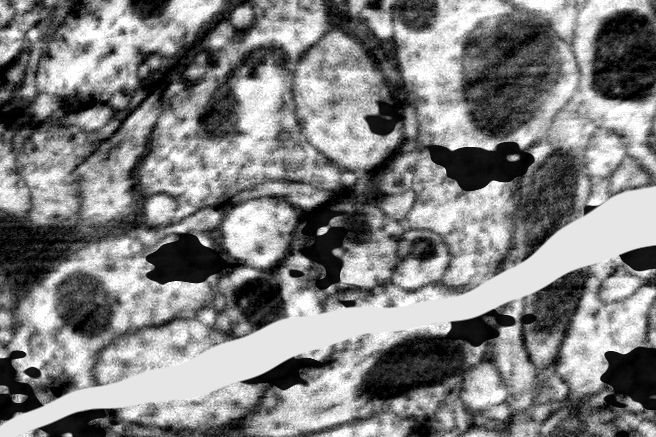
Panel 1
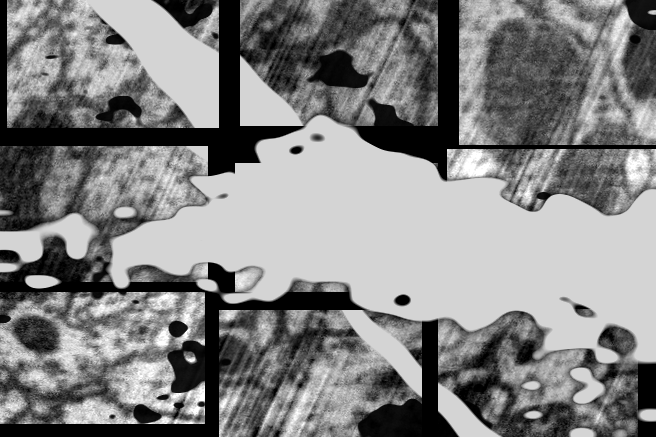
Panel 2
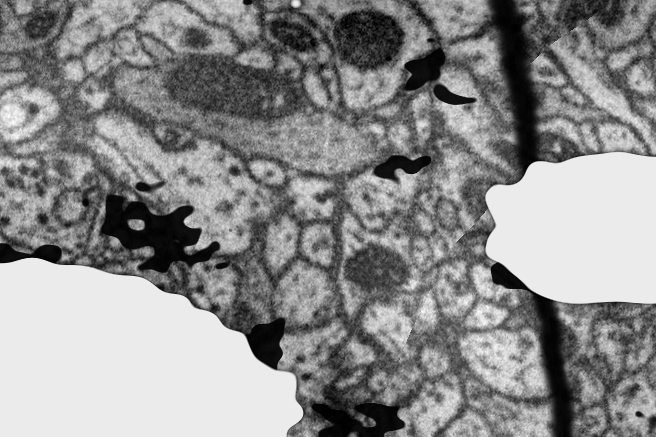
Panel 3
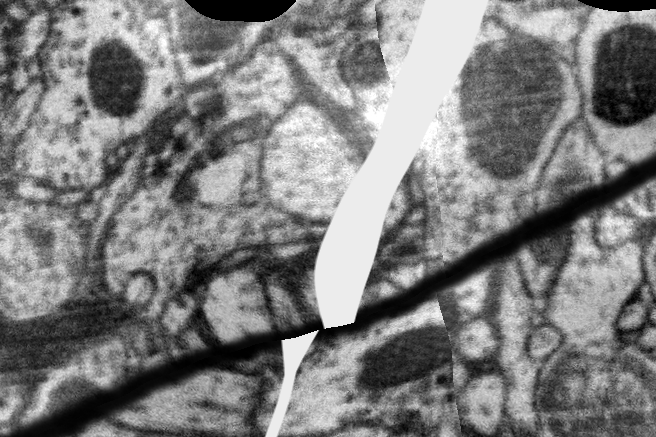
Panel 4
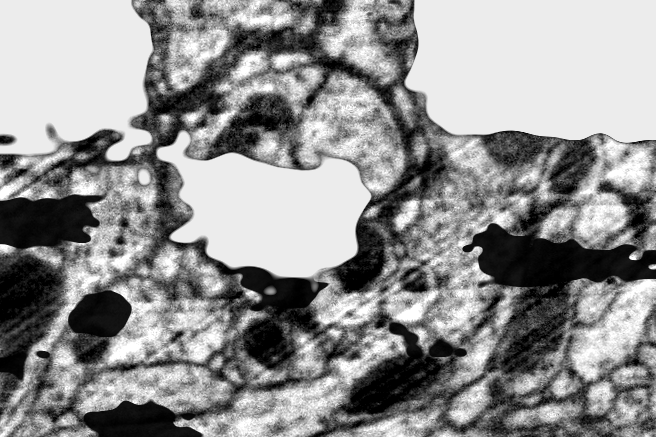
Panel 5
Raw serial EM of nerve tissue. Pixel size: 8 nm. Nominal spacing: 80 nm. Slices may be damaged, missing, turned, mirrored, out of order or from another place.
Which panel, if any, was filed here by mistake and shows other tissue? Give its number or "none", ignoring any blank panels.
3

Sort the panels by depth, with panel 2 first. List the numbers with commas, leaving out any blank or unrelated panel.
2, 4, 1, 5

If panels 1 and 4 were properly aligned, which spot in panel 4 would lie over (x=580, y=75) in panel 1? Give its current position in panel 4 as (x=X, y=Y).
(x=584, y=100)

